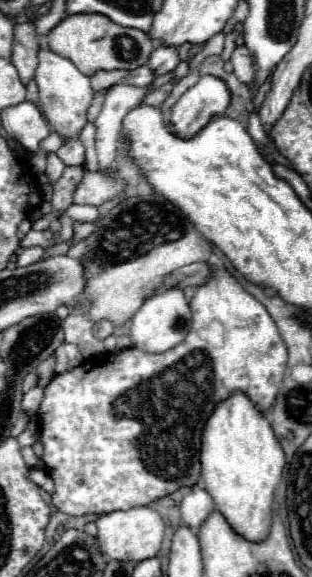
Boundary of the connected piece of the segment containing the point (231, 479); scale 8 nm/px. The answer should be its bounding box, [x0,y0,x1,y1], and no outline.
[201,393,285,541]

